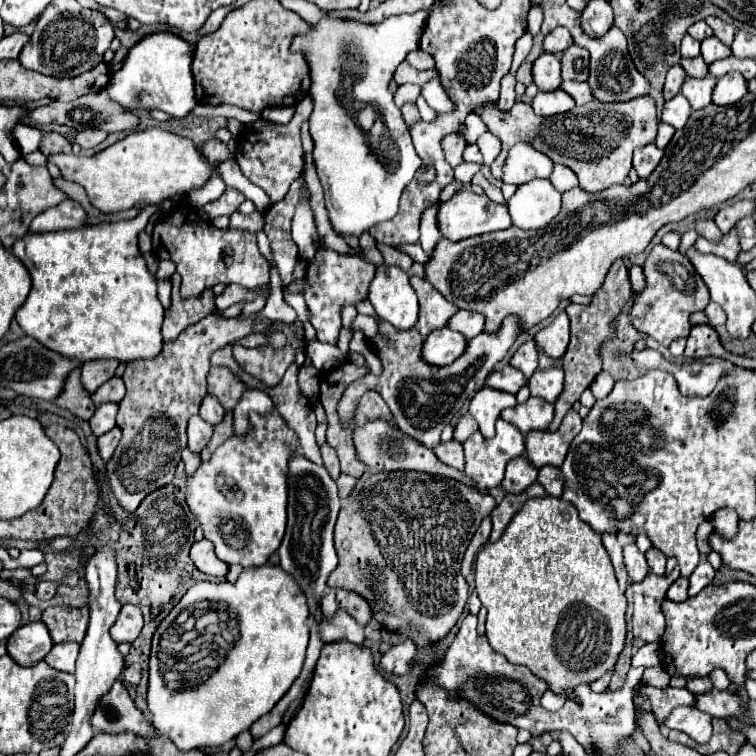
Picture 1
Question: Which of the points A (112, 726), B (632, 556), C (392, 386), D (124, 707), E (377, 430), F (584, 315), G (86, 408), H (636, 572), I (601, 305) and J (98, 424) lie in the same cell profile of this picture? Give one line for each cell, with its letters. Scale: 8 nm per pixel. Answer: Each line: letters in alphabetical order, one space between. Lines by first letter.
A D
B H
C
E
F I
G
J

